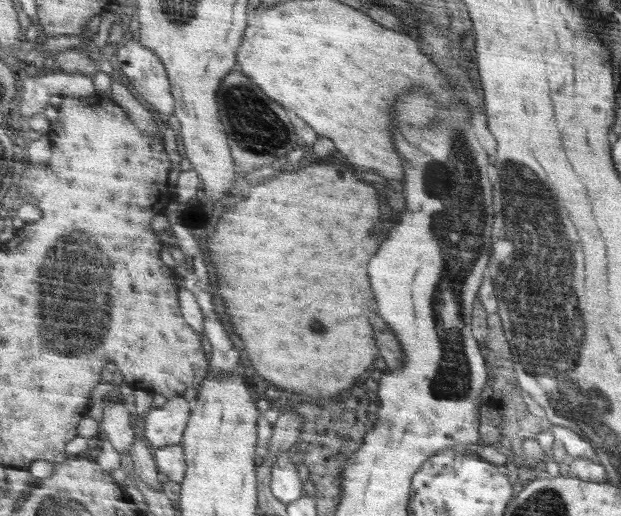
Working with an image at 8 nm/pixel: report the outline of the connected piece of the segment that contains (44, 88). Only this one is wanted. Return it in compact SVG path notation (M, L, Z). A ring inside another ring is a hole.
M59 71L43 77L23 77L23 113L27 119L33 119L39 113L45 113L51 105L53 95L93 96L97 94L97 82L93 75L86 73L67 73Z

